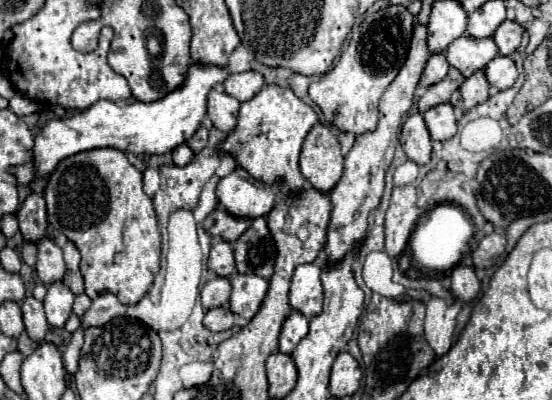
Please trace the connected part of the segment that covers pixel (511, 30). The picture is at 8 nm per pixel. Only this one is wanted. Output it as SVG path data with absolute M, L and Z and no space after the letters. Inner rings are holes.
M504 21L504 23L496 29L496 33L492 35L494 43L498 45L498 53L500 53L500 55L510 55L510 53L514 53L514 51L518 49L518 45L520 45L522 33L524 33L524 29L522 29L518 23L514 23L514 21Z

